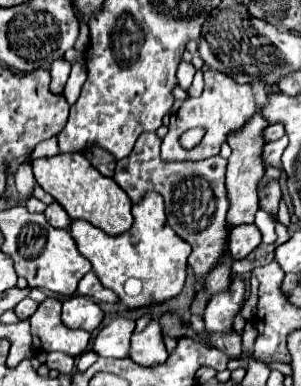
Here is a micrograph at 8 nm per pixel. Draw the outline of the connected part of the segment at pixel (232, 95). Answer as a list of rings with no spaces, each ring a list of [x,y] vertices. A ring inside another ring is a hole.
[[[212,69],[204,73],[204,83],[206,83],[204,91],[198,99],[174,103],[174,107],[170,111],[168,133],[162,139],[162,147],[160,147],[162,161],[188,161],[188,159],[206,159],[206,157],[218,155],[220,145],[228,139],[228,133],[240,131],[256,115],[258,105],[254,101],[250,85],[238,85],[228,75],[224,75],[220,71],[212,71]],[[192,127],[202,127],[206,131],[206,135],[202,137],[202,141],[196,147],[182,149],[178,143],[178,137],[186,129],[192,129]]]

